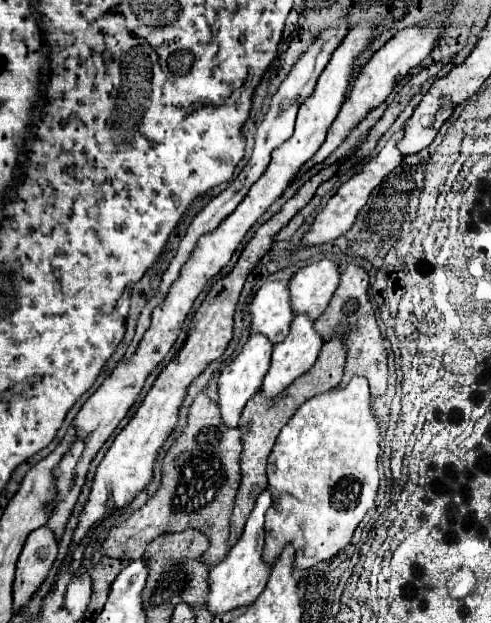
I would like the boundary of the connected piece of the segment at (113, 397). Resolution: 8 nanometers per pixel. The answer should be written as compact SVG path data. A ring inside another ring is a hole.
M364 22L358 24L354 30L350 30L348 38L340 44L340 48L336 48L334 56L330 58L330 64L324 68L324 72L318 80L318 86L314 88L314 94L298 110L294 134L290 136L290 140L286 140L286 144L280 144L274 150L274 156L270 160L270 168L266 168L266 172L262 174L262 180L258 180L258 184L254 184L254 188L250 188L250 196L246 196L246 200L242 200L242 204L238 204L238 208L230 216L226 216L226 220L222 220L220 228L210 232L210 236L200 236L198 244L194 246L194 252L190 254L190 260L182 266L180 278L170 286L166 300L162 300L162 304L158 304L154 308L150 328L146 330L146 336L138 344L138 352L134 356L130 356L130 360L120 360L118 366L114 368L114 372L104 380L104 384L80 408L80 412L72 424L78 432L78 440L74 440L74 446L70 446L70 450L62 456L60 464L52 472L56 498L52 502L52 512L50 512L50 518L46 522L46 528L50 528L54 532L56 542L60 542L64 536L72 508L74 508L74 504L76 504L76 500L84 488L90 462L94 460L94 456L98 454L102 444L108 440L108 436L114 432L114 428L120 424L120 420L126 416L130 406L134 404L134 400L140 394L144 380L148 378L152 368L164 360L164 356L168 354L168 350L176 342L180 328L182 328L182 322L186 320L186 316L188 316L196 296L202 292L204 284L230 262L234 250L238 248L238 244L242 242L246 232L252 228L252 224L268 210L268 206L272 202L276 202L282 196L282 192L294 180L300 166L304 162L308 162L318 152L322 142L326 140L326 132L328 132L330 124L334 122L334 118L338 116L342 102L346 100L346 86L350 82L352 62L370 44L372 34L374 34L374 28L370 28L370 24L364 24Z

